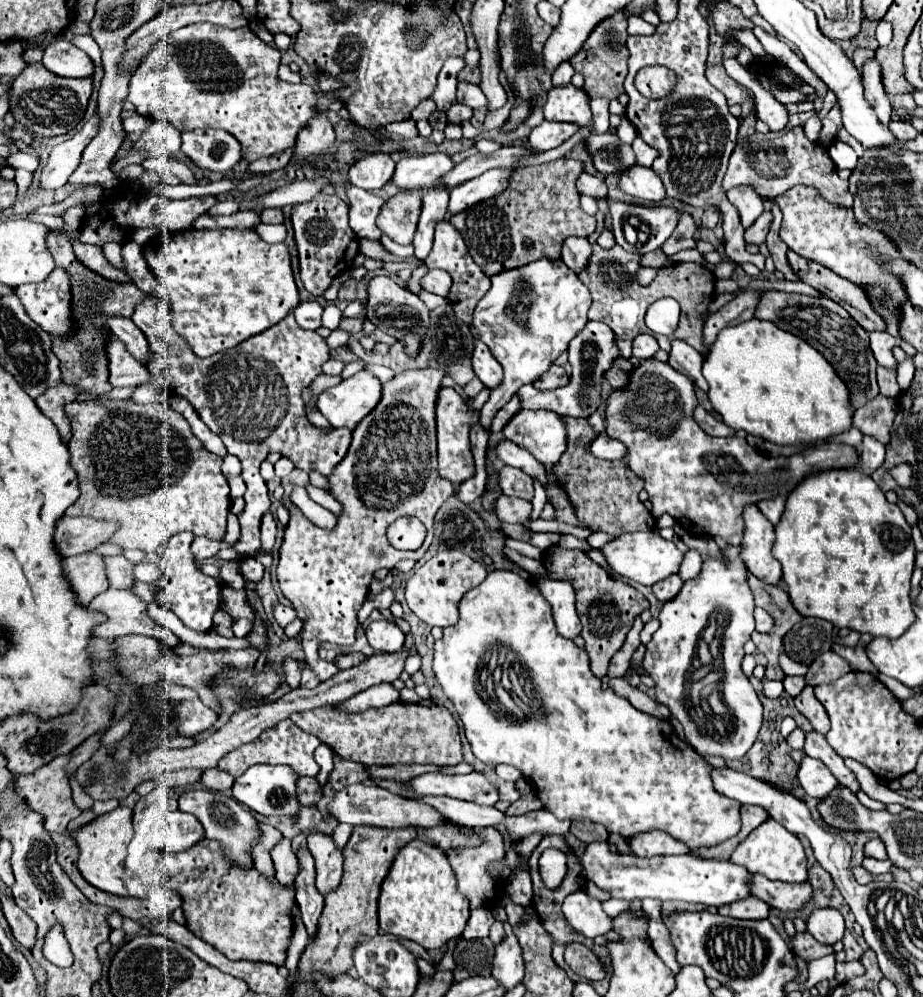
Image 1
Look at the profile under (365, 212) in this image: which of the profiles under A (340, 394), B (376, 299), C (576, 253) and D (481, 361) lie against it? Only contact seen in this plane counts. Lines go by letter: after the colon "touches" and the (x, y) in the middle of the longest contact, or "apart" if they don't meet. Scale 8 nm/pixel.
A: apart
B: apart
C: apart
D: apart

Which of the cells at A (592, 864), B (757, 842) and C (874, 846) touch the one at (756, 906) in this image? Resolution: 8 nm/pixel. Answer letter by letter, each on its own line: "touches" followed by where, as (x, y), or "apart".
A: touches (734, 900)
B: apart
C: apart

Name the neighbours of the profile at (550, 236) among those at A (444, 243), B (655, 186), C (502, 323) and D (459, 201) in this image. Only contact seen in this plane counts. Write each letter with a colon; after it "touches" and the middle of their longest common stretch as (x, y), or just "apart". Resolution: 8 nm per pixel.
A: touches (468, 250)
B: apart
C: touches (526, 264)
D: touches (486, 198)

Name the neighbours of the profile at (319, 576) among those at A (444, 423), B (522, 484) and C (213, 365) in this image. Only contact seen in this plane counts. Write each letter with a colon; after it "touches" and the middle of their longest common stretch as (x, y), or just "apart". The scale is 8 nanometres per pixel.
A: touches (436, 443)
B: apart
C: touches (344, 456)

